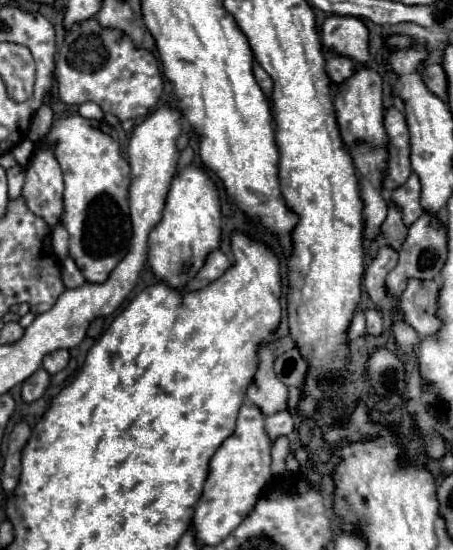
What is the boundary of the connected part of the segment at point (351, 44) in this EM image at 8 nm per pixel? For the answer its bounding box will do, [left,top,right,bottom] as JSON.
[322,17,368,63]

